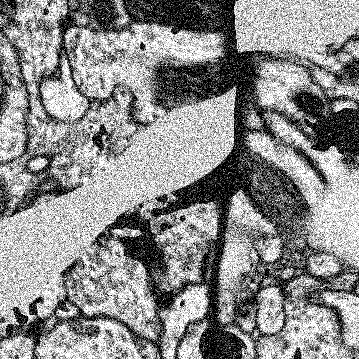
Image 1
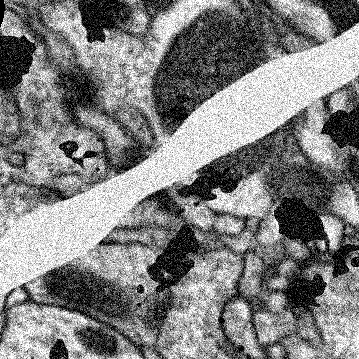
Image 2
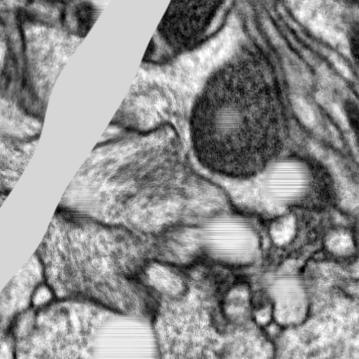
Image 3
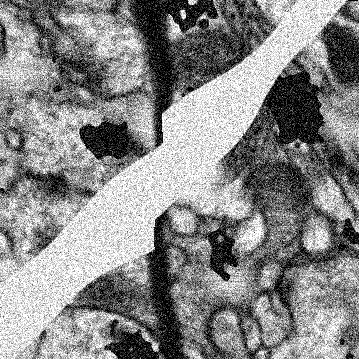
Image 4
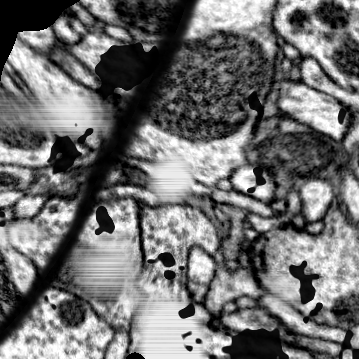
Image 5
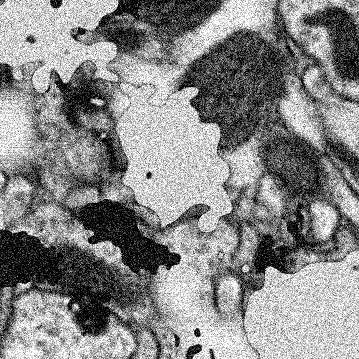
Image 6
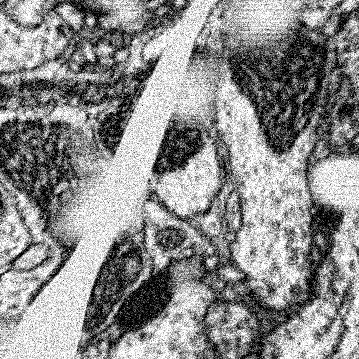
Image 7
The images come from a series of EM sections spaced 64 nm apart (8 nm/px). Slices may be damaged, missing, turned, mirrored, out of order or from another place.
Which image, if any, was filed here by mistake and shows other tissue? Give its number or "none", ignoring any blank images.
7

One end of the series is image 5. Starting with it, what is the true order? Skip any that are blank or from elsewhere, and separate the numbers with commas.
5, 6, 2, 4, 3, 1

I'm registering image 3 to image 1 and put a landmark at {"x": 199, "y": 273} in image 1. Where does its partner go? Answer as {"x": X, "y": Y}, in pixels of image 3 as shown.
{"x": 168, "y": 254}

